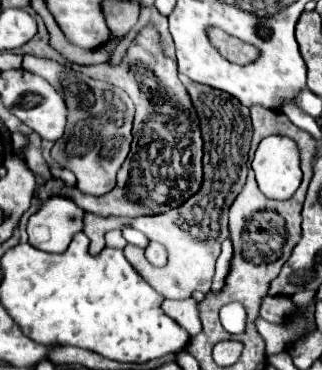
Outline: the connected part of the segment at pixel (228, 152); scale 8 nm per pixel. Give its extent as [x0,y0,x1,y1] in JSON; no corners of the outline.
[123,76,251,298]

